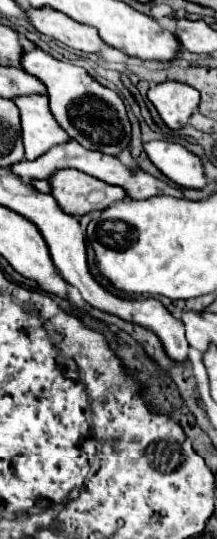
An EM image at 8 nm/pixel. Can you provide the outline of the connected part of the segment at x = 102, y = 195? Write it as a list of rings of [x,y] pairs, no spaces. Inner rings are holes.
[[[62,169],[48,181],[58,205],[64,209],[64,213],[74,217],[86,215],[90,211],[102,211],[112,203],[128,199],[124,189],[118,185],[106,185],[104,181],[96,181],[78,169]]]

